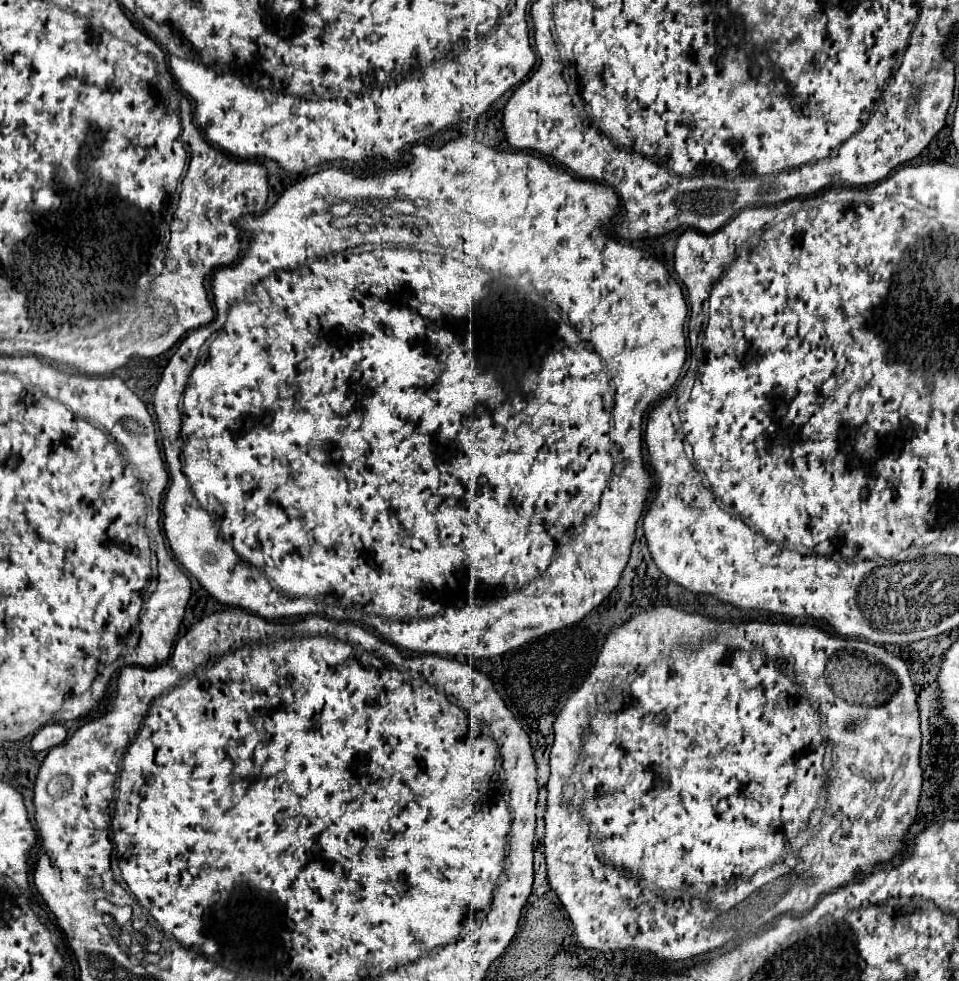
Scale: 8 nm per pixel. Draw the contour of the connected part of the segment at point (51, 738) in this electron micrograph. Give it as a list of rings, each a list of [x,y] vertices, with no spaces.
[[[49,723],[35,733],[35,737],[31,739],[31,749],[33,749],[33,753],[47,751],[55,745],[61,745],[61,741],[65,741],[65,737],[67,737],[67,731],[63,725]]]

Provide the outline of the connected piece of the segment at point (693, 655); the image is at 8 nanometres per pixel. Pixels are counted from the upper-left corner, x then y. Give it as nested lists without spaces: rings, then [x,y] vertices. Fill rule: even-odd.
[[[660,605],[653,611],[635,615],[621,627],[613,629],[607,635],[607,641],[599,653],[595,669],[591,671],[589,677],[585,678],[583,685],[567,699],[563,711],[557,715],[553,725],[555,743],[551,746],[551,777],[547,782],[549,801],[547,801],[547,813],[545,813],[547,877],[575,925],[575,935],[579,943],[583,947],[599,949],[599,951],[633,947],[639,951],[651,951],[661,959],[673,959],[673,961],[697,957],[715,947],[721,947],[723,943],[735,937],[743,937],[759,929],[761,925],[769,923],[771,919],[783,913],[801,915],[809,911],[821,895],[851,883],[857,873],[889,861],[895,855],[895,851],[901,847],[903,835],[917,815],[917,803],[919,803],[921,783],[923,783],[923,771],[919,767],[921,731],[919,731],[919,711],[917,711],[915,697],[917,695],[913,691],[913,681],[909,677],[907,665],[899,657],[887,653],[879,645],[873,645],[867,641],[855,641],[855,639],[839,639],[813,625],[787,625],[787,623],[758,621],[731,623],[721,620],[716,620],[715,623],[715,619],[701,614],[684,613],[669,605]],[[581,727],[585,727],[583,751],[581,751]],[[826,755],[833,761],[831,771],[824,767]],[[817,809],[823,811],[823,819],[819,825],[811,827],[810,816]],[[785,841],[793,852],[784,856],[781,863],[777,863],[779,857],[785,853]]]

